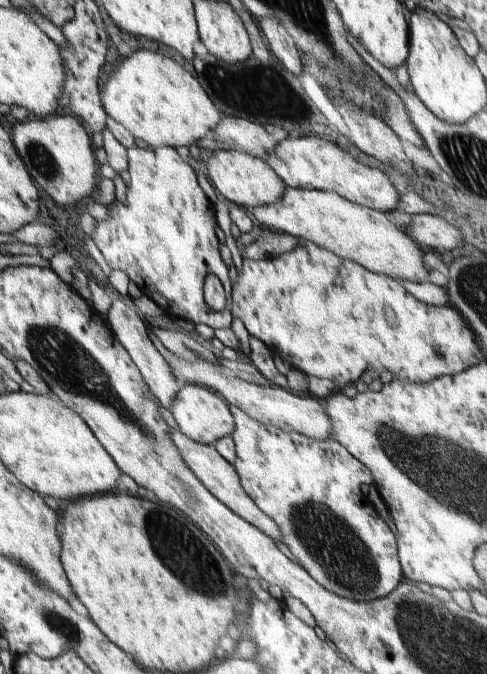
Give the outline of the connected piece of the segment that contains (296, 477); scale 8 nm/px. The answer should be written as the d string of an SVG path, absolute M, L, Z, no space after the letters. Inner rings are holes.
M229 404L229 410L235 420L231 432L235 462L231 466L237 470L241 488L251 502L255 502L255 506L277 524L281 532L281 548L291 560L299 562L317 584L341 598L373 602L391 594L403 580L403 570L397 558L395 534L387 528L365 490L373 482L371 472L331 438L311 440L297 432L283 432L273 424L261 424L233 404Z

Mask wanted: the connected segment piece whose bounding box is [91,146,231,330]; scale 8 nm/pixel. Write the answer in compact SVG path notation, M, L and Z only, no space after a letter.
M133 146L127 150L127 170L129 172L129 184L125 192L125 204L113 202L109 206L109 214L105 220L95 220L95 228L91 234L93 244L101 252L103 260L111 270L121 270L129 276L129 280L147 296L151 298L161 310L169 316L179 320L181 324L207 324L213 330L229 328L231 316L229 306L215 312L205 302L205 286L209 276L217 276L223 284L225 296L229 296L231 280L227 278L227 268L219 258L217 252L217 238L213 234L213 210L209 208L209 202L203 194L203 190L197 186L195 174L189 168L191 164L183 162L175 148L155 148L145 146L137 148Z

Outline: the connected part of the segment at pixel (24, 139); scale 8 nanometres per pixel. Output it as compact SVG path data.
M51 114L45 118L13 122L11 130L13 146L17 146L17 154L21 154L21 162L37 186L41 186L55 200L55 204L61 204L65 210L81 208L77 200L91 196L91 190L95 190L95 162L89 148L89 138L79 122L71 116Z

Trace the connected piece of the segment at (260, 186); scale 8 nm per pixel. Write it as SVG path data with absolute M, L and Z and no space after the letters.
M215 150L209 160L205 162L207 176L211 184L215 186L217 194L221 200L229 200L237 206L243 206L245 210L255 208L255 206L265 206L273 204L285 190L283 180L267 166L265 160L255 158L245 152L233 152L233 150Z

